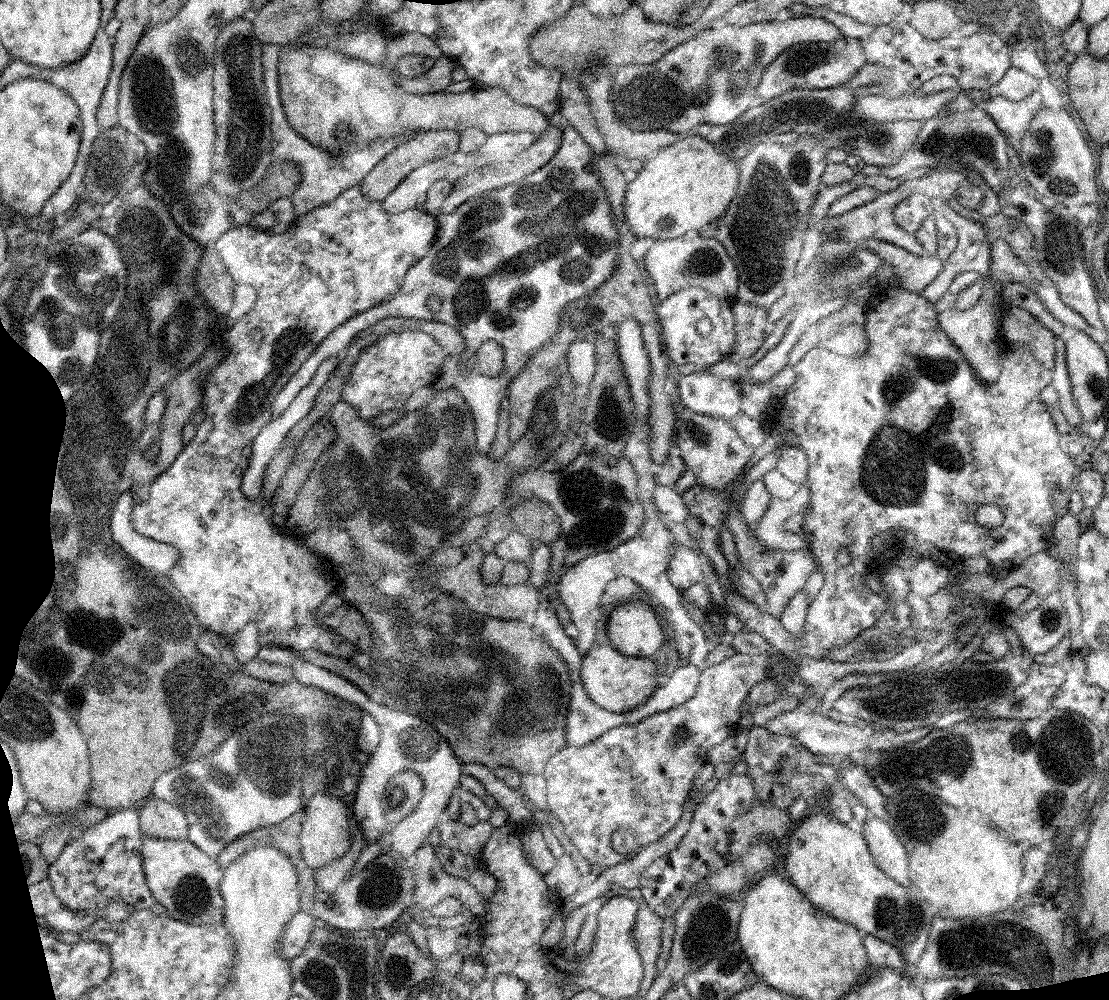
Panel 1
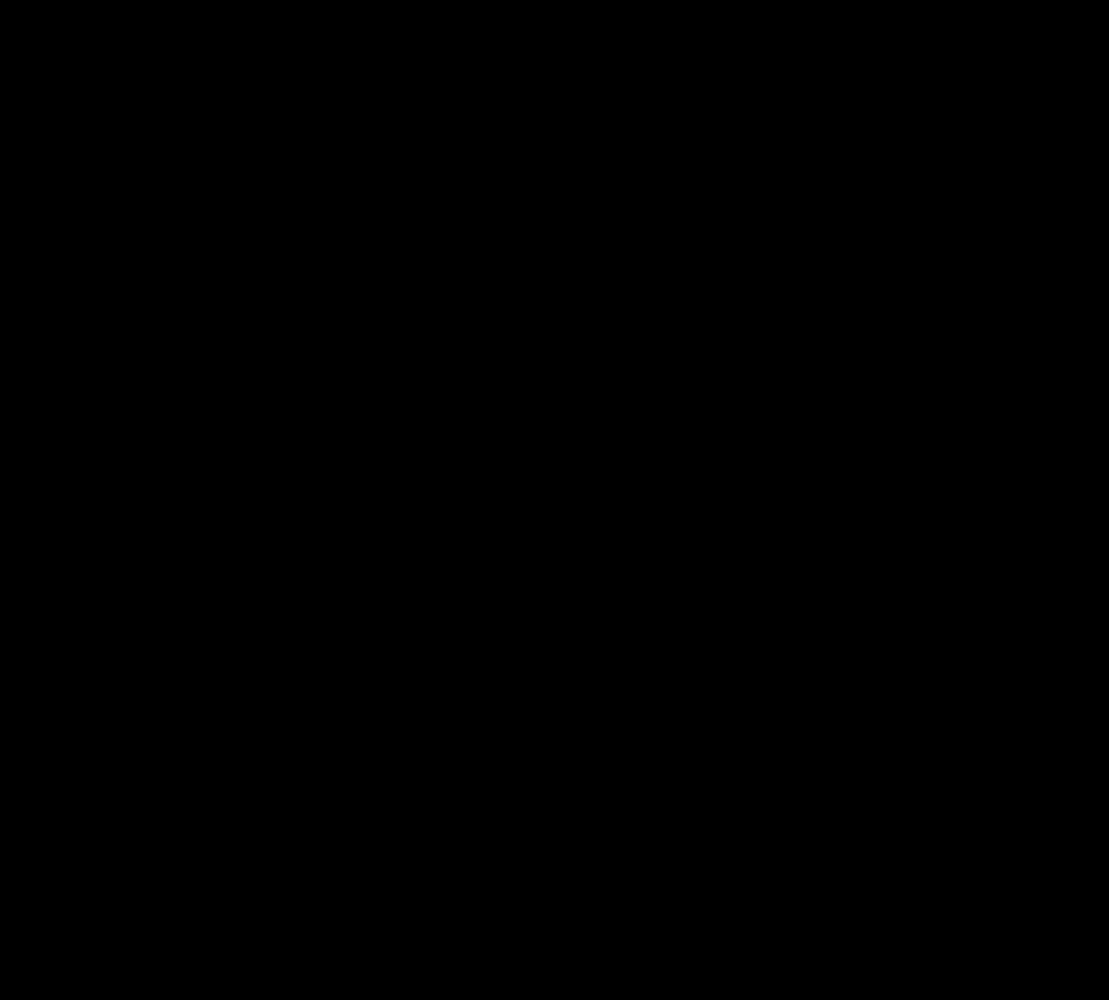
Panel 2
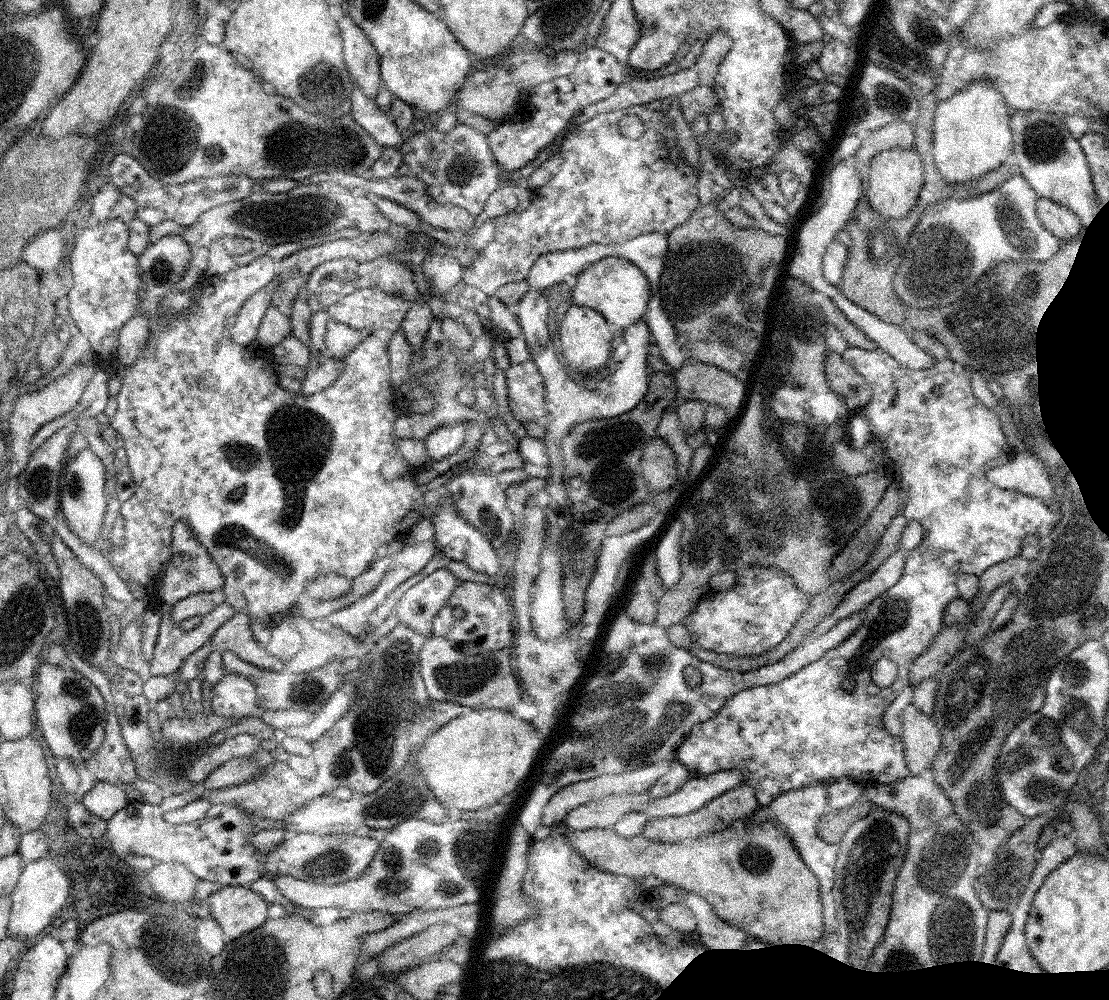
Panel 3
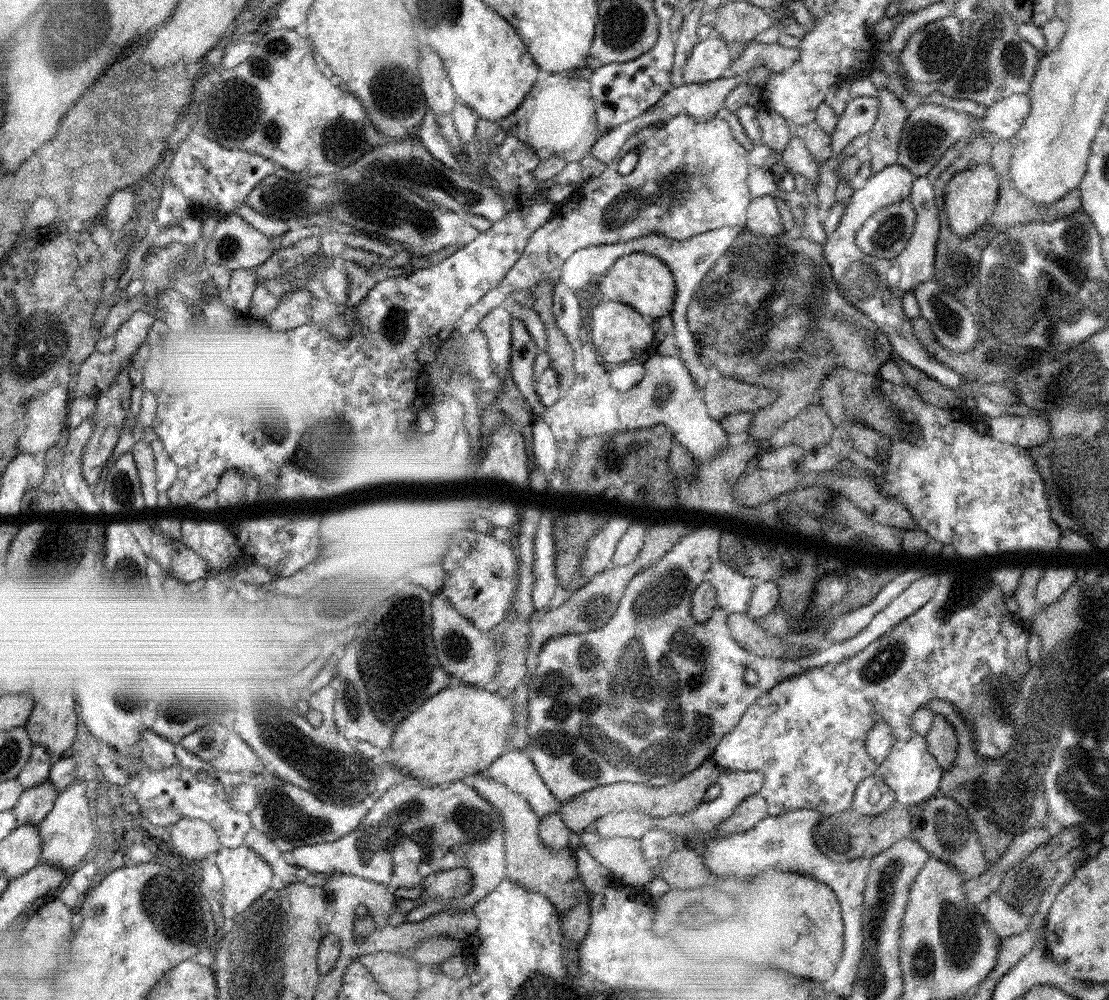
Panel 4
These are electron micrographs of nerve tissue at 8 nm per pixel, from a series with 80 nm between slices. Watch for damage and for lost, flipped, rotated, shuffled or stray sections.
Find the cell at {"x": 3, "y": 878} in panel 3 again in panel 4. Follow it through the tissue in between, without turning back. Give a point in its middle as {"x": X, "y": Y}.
{"x": 34, "y": 804}

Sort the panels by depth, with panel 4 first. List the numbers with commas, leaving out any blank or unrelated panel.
4, 1, 3

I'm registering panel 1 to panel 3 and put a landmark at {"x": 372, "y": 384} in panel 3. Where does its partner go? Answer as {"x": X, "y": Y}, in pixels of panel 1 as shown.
{"x": 830, "y": 542}

